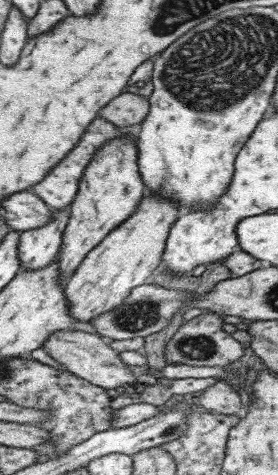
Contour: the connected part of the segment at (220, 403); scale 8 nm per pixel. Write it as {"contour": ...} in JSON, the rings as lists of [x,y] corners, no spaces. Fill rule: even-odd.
{"contour":[[[220,380],[215,385],[208,387],[198,396],[199,407],[206,410],[210,409],[210,413],[217,414],[240,414],[242,406],[238,393],[232,391],[228,381]]]}

